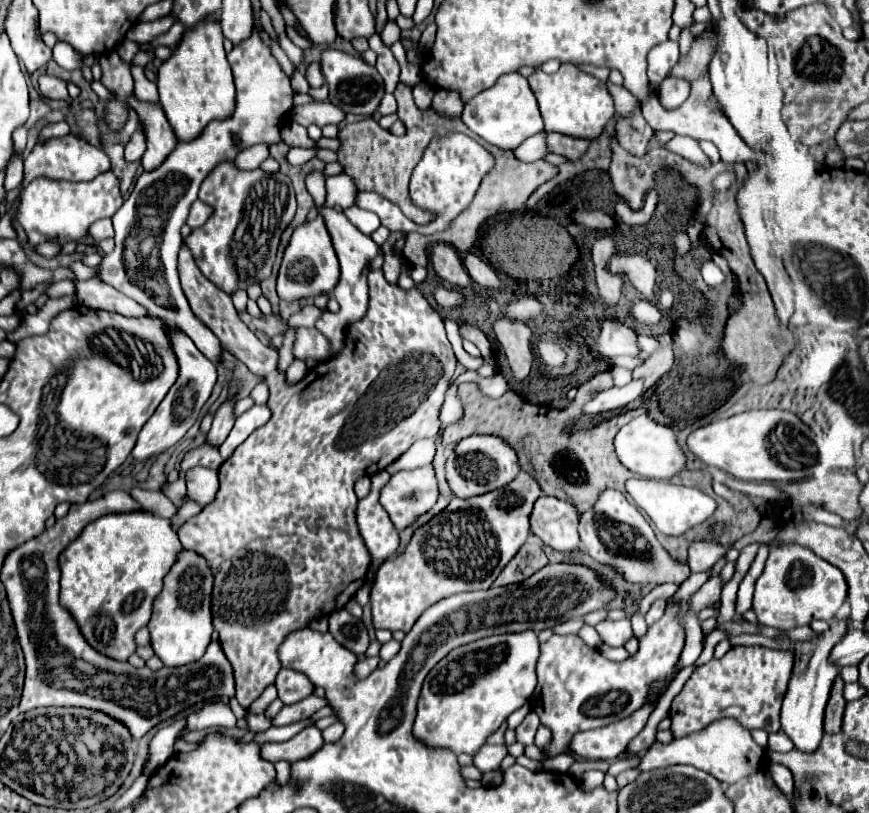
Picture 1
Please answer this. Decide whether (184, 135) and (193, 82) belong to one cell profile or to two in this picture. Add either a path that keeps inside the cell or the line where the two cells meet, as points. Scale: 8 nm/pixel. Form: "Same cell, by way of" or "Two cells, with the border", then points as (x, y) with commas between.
Same cell, by way of (183, 125)

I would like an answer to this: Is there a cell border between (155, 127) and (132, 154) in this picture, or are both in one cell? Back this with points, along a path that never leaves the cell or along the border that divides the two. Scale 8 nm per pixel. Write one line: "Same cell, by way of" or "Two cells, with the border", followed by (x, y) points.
Two cells, with the border (138, 120), (143, 124), (145, 130), (145, 139), (147, 139), (147, 148), (141, 160)

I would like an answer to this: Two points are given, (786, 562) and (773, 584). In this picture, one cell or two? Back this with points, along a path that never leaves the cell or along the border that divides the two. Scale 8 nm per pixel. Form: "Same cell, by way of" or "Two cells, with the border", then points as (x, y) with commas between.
Same cell, by way of (780, 573)

